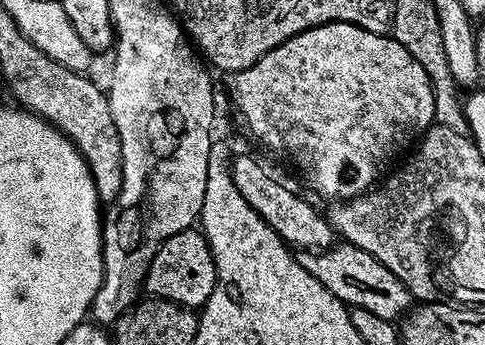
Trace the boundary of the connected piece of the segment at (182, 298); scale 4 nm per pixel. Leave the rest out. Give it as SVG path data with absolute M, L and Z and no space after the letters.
M183 230L172 234L172 238L168 238L160 250L156 250L156 258L152 258L146 275L145 287L148 292L150 288L149 295L154 298L175 300L187 306L202 306L217 283L218 268L214 265L214 254L205 235L198 230Z

